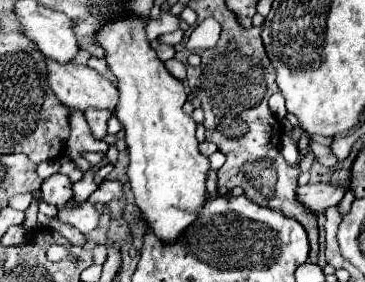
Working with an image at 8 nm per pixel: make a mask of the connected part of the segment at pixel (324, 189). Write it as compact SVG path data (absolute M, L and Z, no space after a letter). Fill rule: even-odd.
M330 183L304 185L304 187L298 187L298 191L296 191L298 201L312 213L320 213L332 205L338 205L342 201L344 193L346 191L342 185L330 185Z

